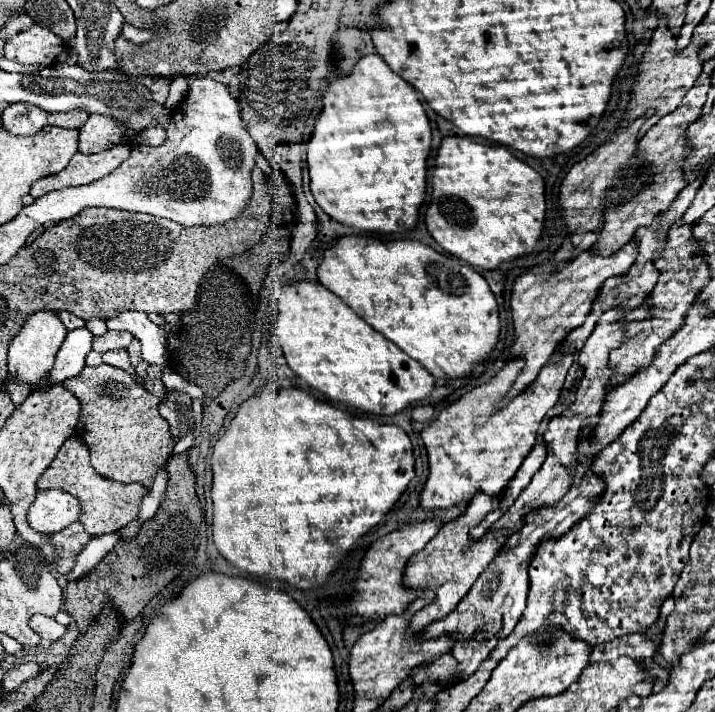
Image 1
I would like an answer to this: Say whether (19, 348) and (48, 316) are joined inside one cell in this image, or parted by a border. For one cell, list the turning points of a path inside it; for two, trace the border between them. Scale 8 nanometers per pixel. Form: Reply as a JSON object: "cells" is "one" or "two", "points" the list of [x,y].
{"cells":"one","points":[[20,348]]}

